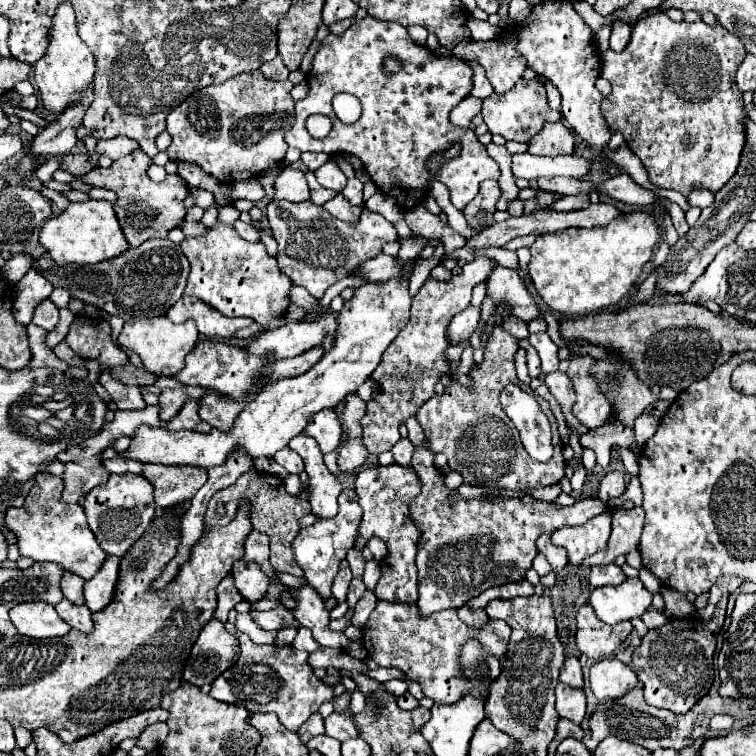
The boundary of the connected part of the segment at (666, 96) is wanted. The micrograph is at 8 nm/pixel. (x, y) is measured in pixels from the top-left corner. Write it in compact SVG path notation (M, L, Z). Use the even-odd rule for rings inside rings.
M665 12L635 22L631 40L623 52L607 50L601 62L601 76L611 82L611 94L601 104L601 114L611 132L621 132L627 146L641 158L649 182L657 188L677 190L683 196L693 188L719 192L735 174L745 144L743 92L737 90L733 74L745 58L743 42L723 26L711 28L705 22L673 22Z

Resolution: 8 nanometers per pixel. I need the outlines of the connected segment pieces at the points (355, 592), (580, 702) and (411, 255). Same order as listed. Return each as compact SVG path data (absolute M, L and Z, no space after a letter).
M353 578L353 580L351 580L351 586L349 586L349 594L347 594L347 604L349 604L349 608L353 608L353 606L357 604L357 600L363 596L363 592L365 592L363 580L361 580L361 578Z
M559 684L555 688L555 694L557 694L559 716L581 724L581 720L585 718L585 694L583 694L583 690Z
M413 238L413 240L399 240L399 242L401 242L401 250L399 250L397 258L399 258L399 260L403 260L403 262L419 258L419 252L421 252L421 248L423 248L423 246L427 244L427 240L425 240L425 238Z

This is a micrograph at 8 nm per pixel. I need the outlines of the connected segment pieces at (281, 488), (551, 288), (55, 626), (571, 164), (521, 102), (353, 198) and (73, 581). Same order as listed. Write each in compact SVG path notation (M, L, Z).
M249 470L245 474L239 476L239 480L219 492L213 494L213 498L209 500L209 506L207 506L207 514L205 514L205 532L211 530L213 526L225 526L225 516L223 518L217 518L215 516L215 508L217 508L217 502L223 502L225 504L226 515L228 515L228 524L235 516L237 516L237 506L241 506L241 500L247 498L249 504L251 504L251 524L253 524L253 530L257 532L263 532L269 536L269 544L271 544L271 566L279 572L289 572L297 578L303 578L303 570L295 564L295 558L293 558L293 552L291 552L291 542L293 538L299 534L299 518L303 518L305 514L311 512L311 506L307 500L299 498L299 496L291 496L287 490L285 490L285 484L281 478L273 476L273 474L265 474L265 472L259 472L259 470Z
M647 212L625 214L603 228L569 228L555 234L543 234L531 246L531 262L529 262L531 280L543 302L553 312L565 316L583 316L599 312L619 304L635 288L635 280L639 278L643 266L651 260L651 252L657 242L659 242L659 224Z
M23 602L11 608L11 622L17 632L29 638L55 638L67 634L69 624L47 602Z
M529 152L513 154L513 176L515 178L539 178L539 176L571 176L581 178L589 172L589 162L569 156L533 156Z
M519 80L511 90L503 94L491 94L489 98L483 100L483 110L481 110L485 124L491 134L501 134L507 140L519 140L523 144L529 144L535 134L541 132L545 122L558 122L561 113L549 108L545 88L537 80Z
M359 178L349 180L341 194L343 194L353 206L363 206L363 182L361 182Z
M65 574L61 580L61 590L65 594L67 600L75 602L75 604L85 604L85 596L83 596L83 584L85 580L77 574Z

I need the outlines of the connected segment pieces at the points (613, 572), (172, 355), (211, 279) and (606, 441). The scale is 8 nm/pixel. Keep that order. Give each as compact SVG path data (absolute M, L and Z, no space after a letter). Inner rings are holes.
M609 564L609 566L593 566L591 576L589 576L589 584L591 588L599 588L599 586L617 586L623 584L627 580L627 576L623 574L623 570L617 564Z
M157 316L157 318L135 318L135 320L125 322L119 334L119 344L139 354L145 370L153 374L175 376L177 372L185 368L185 356L195 348L197 338L199 338L199 332L197 332L195 322L175 324L175 322L169 322L169 318L165 316Z
M215 224L213 228L207 228L207 232L203 236L187 236L179 246L191 264L191 272L189 272L187 286L185 286L185 296L195 296L225 316L247 316L263 328L267 328L271 324L271 320L283 318L287 314L289 306L293 304L291 296L289 296L293 282L289 282L289 278L285 278L285 274L281 274L281 270L277 268L277 260L267 254L265 244L243 240L235 232L233 226Z
M611 418L607 424L595 428L595 430L589 430L587 434L581 436L581 446L587 446L591 450L595 450L597 454L597 464L607 470L611 458L609 458L609 450L611 446L621 446L621 448L627 448L627 450L633 450L633 452L639 452L643 446L637 444L635 436L633 436L633 430L625 428L619 420Z

